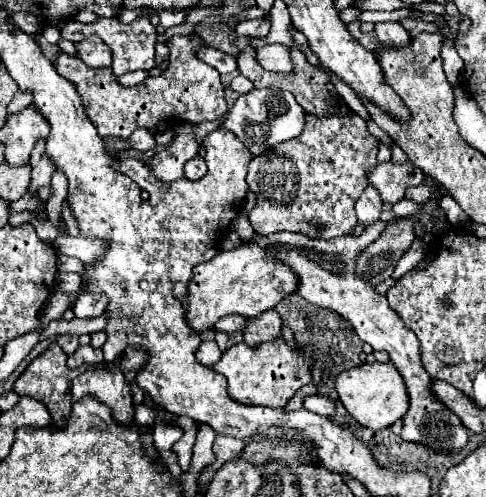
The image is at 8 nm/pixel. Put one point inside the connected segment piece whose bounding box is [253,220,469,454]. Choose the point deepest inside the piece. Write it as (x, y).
(327, 269)

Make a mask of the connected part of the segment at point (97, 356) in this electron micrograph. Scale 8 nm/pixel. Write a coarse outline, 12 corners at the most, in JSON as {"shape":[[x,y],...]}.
{"shape":[[79,346],[69,356],[71,370],[85,364],[101,364],[103,352],[93,346]]}

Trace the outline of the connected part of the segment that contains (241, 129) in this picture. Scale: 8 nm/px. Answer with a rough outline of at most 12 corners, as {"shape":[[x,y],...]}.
{"shape":[[285,90],[241,94],[221,128],[253,156],[301,134]]}

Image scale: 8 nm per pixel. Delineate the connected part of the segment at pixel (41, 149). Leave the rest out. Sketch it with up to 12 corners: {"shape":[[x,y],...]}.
{"shape":[[45,140],[31,152],[31,190],[51,184],[55,172],[45,152]]}

